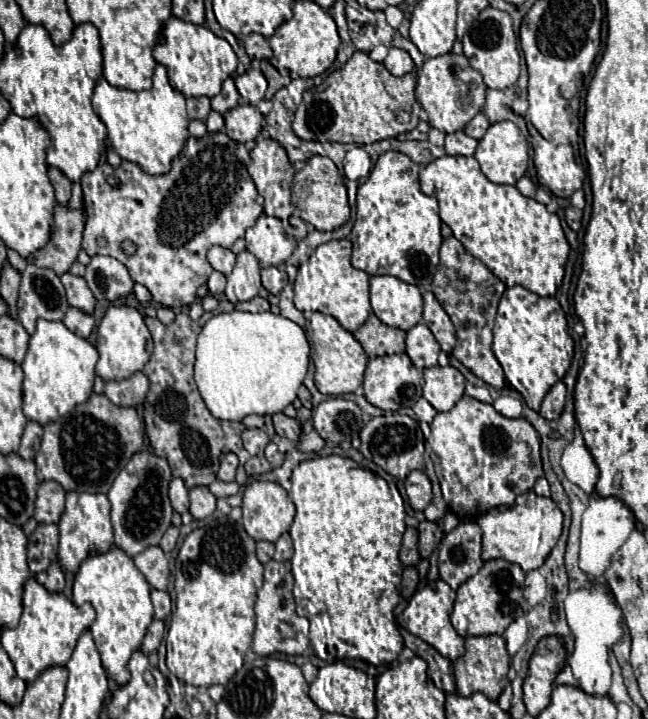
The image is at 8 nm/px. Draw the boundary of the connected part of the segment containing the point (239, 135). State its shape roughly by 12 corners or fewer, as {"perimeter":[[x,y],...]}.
{"perimeter":[[240,103],[224,113],[226,135],[246,143],[262,131],[258,107]]}

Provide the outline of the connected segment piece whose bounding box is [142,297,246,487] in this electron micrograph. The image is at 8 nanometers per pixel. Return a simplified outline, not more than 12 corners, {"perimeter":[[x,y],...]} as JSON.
{"perimeter":[[146,317],[146,435],[186,487],[210,485],[240,453],[242,421],[208,413],[194,383],[204,323]]}

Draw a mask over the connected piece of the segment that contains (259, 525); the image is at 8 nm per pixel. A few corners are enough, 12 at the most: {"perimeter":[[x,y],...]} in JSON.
{"perimeter":[[272,481],[244,489],[242,525],[276,541],[294,521],[294,503]]}

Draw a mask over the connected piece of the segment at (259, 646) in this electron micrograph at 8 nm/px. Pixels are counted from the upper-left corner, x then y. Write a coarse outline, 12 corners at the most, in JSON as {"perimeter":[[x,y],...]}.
{"perimeter":[[268,561],[254,605],[254,653],[304,655],[290,561]]}

